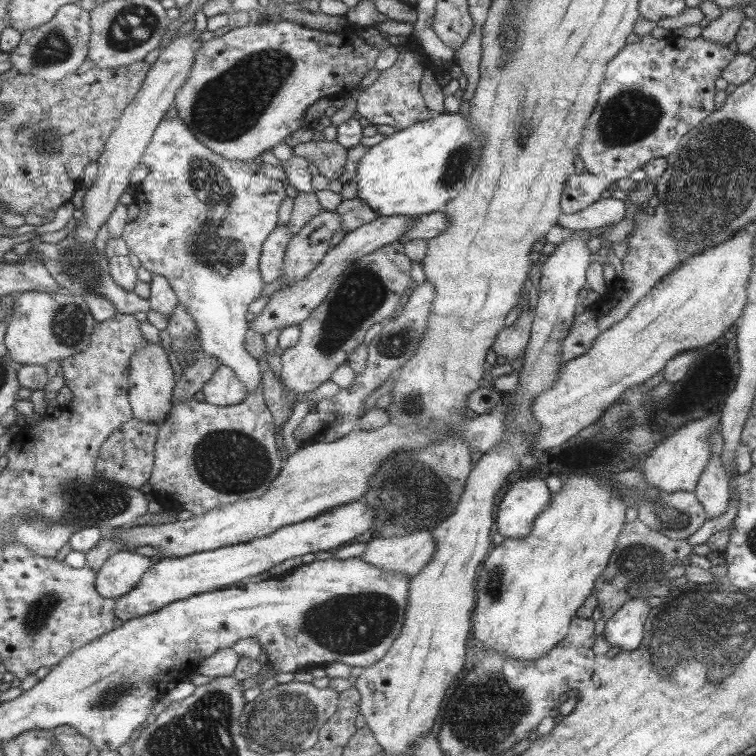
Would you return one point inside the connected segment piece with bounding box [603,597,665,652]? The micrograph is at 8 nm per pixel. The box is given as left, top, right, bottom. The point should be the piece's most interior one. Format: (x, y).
(625, 630)

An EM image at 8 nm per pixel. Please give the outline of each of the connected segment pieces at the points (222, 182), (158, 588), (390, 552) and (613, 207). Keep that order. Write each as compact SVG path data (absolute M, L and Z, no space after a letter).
M178 118L163 120L144 152L142 162L149 172L138 184L143 194L136 198L136 202L146 204L148 210L142 212L142 218L138 215L138 220L129 221L121 238L138 256L141 266L152 275L160 274L169 280L179 304L188 308L197 330L200 330L199 342L204 354L216 356L220 365L230 366L240 382L248 386L249 394L254 394L263 376L257 358L244 346L250 326L246 315L250 303L262 294L266 284L260 270L260 257L267 238L276 228L280 204L286 198L284 186L280 181L266 178L254 161L222 158L204 146L191 128Z
M358 500L328 510L310 521L284 526L264 538L256 538L239 545L226 545L216 550L202 551L182 558L162 559L147 570L136 589L115 600L118 623L155 613L173 601L199 596L214 590L224 590L236 584L241 585L248 578L269 571L270 568L288 558L296 558L296 556L304 556L320 550L326 552L342 544L348 544L350 540L364 534L372 526L372 518L374 518L374 512Z
M432 532L408 534L402 538L376 538L362 554L364 562L387 572L417 576L432 560L436 552L436 538Z
M608 197L600 198L586 209L574 214L560 214L558 223L568 230L594 230L608 224L616 224L626 216L624 201Z

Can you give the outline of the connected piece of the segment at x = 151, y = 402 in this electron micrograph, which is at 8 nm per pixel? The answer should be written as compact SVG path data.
M146 342L144 348L138 348L131 359L130 368L130 403L134 417L138 420L160 424L167 420L172 410L172 390L174 389L174 370L168 364L166 352L154 344Z

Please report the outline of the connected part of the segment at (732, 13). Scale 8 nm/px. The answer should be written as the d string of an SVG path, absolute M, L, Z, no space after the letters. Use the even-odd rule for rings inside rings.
M738 4L723 10L722 16L710 21L710 24L701 33L701 36L705 40L709 40L709 42L727 46L740 31L743 22L742 18L746 18L744 12L741 12L745 6L745 4Z

